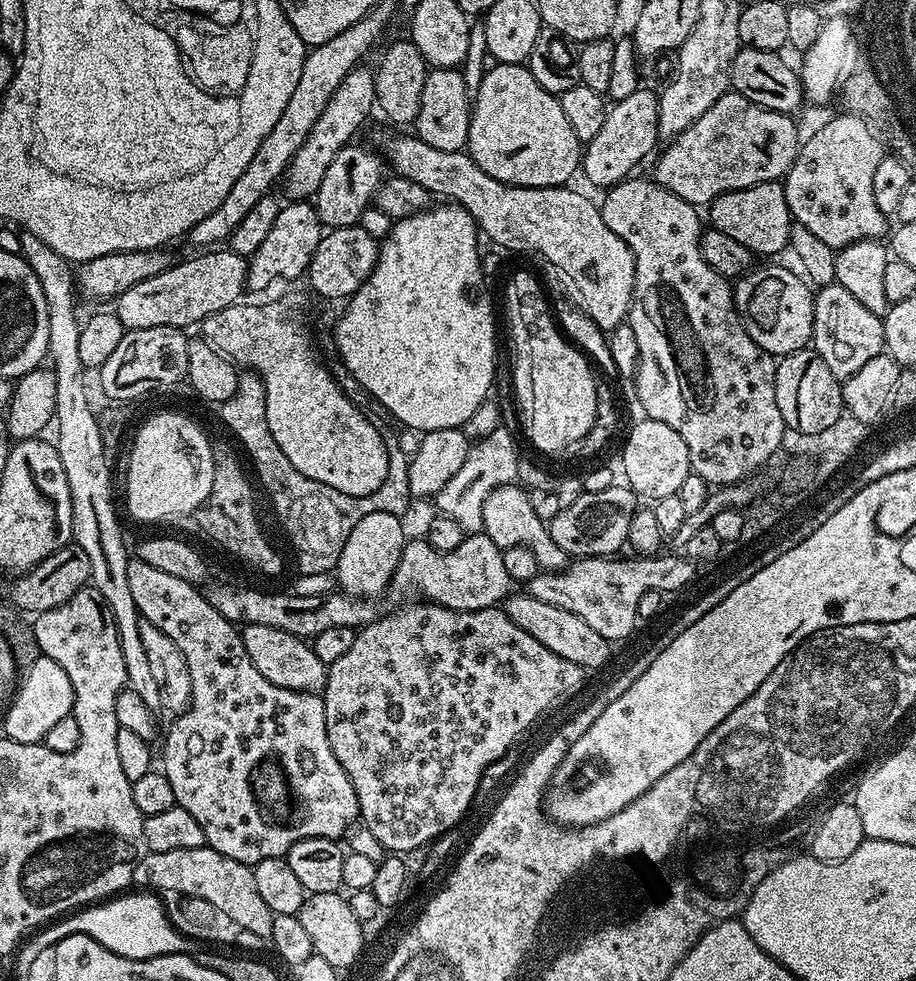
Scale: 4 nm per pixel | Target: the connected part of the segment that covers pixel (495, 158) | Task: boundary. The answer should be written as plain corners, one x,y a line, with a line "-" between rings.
497,64
494,70
484,73
482,86
478,86
478,90
474,93
474,99
472,100
472,117
468,127
468,147
466,151
474,163
482,166
482,170
486,170
486,174
490,174
490,178
498,178
498,182
506,182
519,188
558,188
567,185
571,181
568,179
575,172
577,175
578,169
582,164
582,145
574,134
574,129
570,126
569,120
566,119
566,114
562,114
562,106
559,99
543,89
535,80
530,68
524,64

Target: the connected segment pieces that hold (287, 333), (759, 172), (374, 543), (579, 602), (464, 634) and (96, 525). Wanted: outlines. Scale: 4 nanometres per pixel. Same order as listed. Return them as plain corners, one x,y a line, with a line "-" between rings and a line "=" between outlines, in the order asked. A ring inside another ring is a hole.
272,300
269,304
244,304
245,302
237,302
231,304
229,308
218,310
214,314
210,314
202,321
202,328
208,332
221,332
219,351
225,353
229,360
237,365
243,366
245,369
251,370
260,377
264,383
266,390
266,422
270,426
270,434
274,438
274,442
278,442
278,446
282,446
282,453
293,464
294,468
301,471
307,478
312,478
314,482
325,483
326,486
334,486
334,490
342,490
342,494
350,494
351,496
372,495
374,490
381,486
385,481
387,472
387,450
383,444
383,434
379,427
375,428
370,421
364,417
364,412
340,389
340,384
320,365
320,356
312,349
312,336
308,333
308,324
304,321
304,312
300,309
300,304
296,300
=
729,90
722,98
718,98
718,102
714,102
714,106
710,106
710,110
706,110
706,114
702,114
702,118
698,118
698,122
675,136
669,143
672,145
664,153
661,151
655,157
657,160
654,179
666,190
678,194
678,198
697,206
711,205
717,196
727,192
780,180
790,170
802,143
802,135
800,136
792,119
791,115
758,106
742,98
737,92
=
374,513
366,514
353,525
334,569
335,583
348,595
377,598
376,596
382,595
383,592
385,595
389,591
392,575
396,573
406,543
404,528
400,523
401,517
394,514
=
648,554
643,558
632,558
636,560
616,560
620,558
603,556
576,558
559,572
541,571
539,576
527,581
526,592
542,602
550,602
550,606
578,614
578,618
598,630
602,638
617,642
626,639
638,625
638,602
642,594
680,592
695,578
697,565
687,556
664,555
=
408,602
397,608
400,609
393,616
381,615
356,632
350,650
346,650
342,658
328,665
328,681
322,695
328,746
332,749
334,758
338,758
342,770
346,770
346,774
352,779
360,807
359,819
363,827
368,828
389,853
407,854
415,847
431,845
435,836
450,831
467,814
468,807
480,788
480,779
483,778
484,771
495,760
502,759
511,750
512,743
555,700
560,700
567,692
574,691
583,682
586,670
574,662
566,662
566,658
558,658
554,650
546,650
546,646
530,638
526,630
518,630
518,626
514,626
514,622
510,622
508,615
499,607
483,608
477,612
459,612
431,602
=
21,231
20,255
30,266
42,285
47,314
50,317
50,342
48,355
55,374
55,417
54,426
58,430
54,444
58,449
71,496
72,540
86,550
90,557
91,587
98,590
100,599
110,610
114,626
118,630
118,642
122,646
122,659
126,662
127,687
134,691
153,710
160,708
160,695
154,674
148,664
148,655
142,646
142,633
138,630
141,622
140,611
130,594
130,581
126,570
130,559
130,548
124,545
124,532
120,529
112,504
112,480
106,457
108,451
103,446
97,413
92,410
86,390
87,369
79,357
78,338
80,318
76,316
74,294
76,276
73,265
60,254
42,242
37,235

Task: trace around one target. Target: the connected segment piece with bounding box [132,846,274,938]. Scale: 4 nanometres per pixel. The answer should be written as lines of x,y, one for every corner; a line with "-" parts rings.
205,846
190,850
149,852
136,863
132,884
141,884
140,888
144,890
176,890
184,895
206,899
232,918
245,933
264,938
272,935
274,914
258,895
252,868
242,862
234,862
234,858
226,858
226,854
218,854
218,850
213,848

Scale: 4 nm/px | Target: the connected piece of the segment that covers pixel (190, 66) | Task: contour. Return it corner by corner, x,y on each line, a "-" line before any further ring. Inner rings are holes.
184,14
181,17
171,34
188,76
206,92
221,96
241,92
250,74
253,33
249,29
247,32
244,26
219,24
203,14

